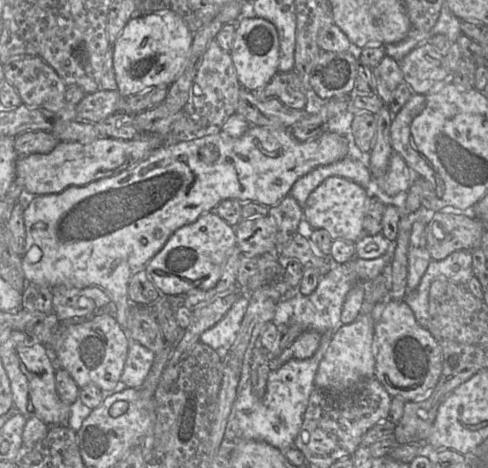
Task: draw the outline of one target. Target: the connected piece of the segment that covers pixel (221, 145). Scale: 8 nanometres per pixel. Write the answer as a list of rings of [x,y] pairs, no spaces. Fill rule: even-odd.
[[[250,126],[247,132],[237,139],[233,139],[225,133],[218,131],[199,138],[179,141],[172,145],[162,145],[152,151],[145,159],[122,170],[116,175],[101,178],[86,185],[70,186],[59,193],[33,196],[29,201],[26,201],[26,207],[23,212],[26,235],[25,245],[21,255],[24,276],[27,283],[36,283],[47,286],[51,289],[61,285],[76,288],[90,286],[98,286],[102,288],[111,299],[109,304],[105,307],[105,311],[112,314],[121,328],[126,330],[129,319],[129,308],[131,306],[128,297],[128,284],[130,279],[134,274],[145,269],[148,262],[164,247],[169,237],[177,229],[195,222],[203,214],[214,210],[217,205],[224,200],[238,200],[242,204],[255,202],[265,205],[266,207],[272,207],[290,194],[292,186],[300,177],[306,175],[318,166],[331,164],[348,155],[354,158],[364,158],[355,146],[353,139],[351,139],[351,135],[343,136],[338,133],[327,131],[317,139],[300,142],[294,138],[290,129],[276,129],[260,126]]]

